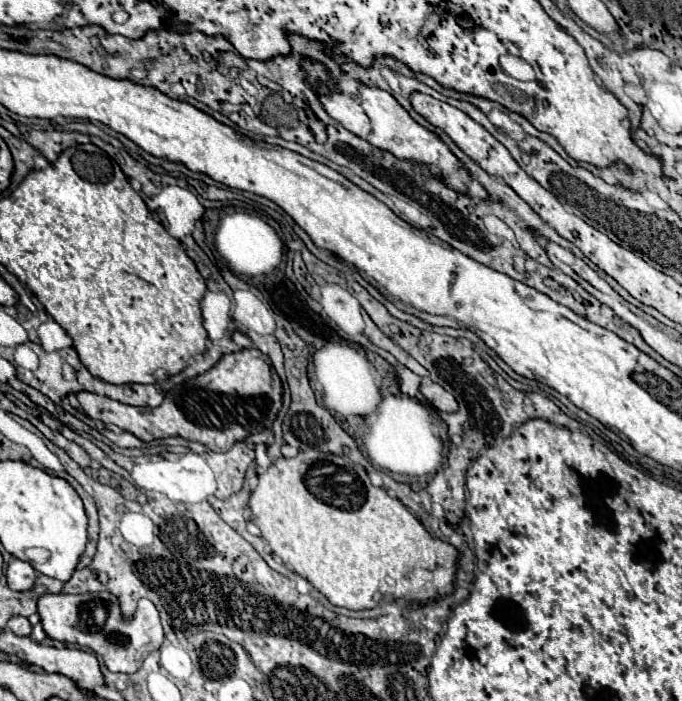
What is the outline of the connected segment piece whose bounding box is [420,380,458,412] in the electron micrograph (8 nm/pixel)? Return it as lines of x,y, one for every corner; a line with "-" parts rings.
422,382
422,386
420,386
420,392
424,394
424,398
434,406
434,408
438,408
440,412
456,412
458,410
458,402
456,402
456,398
450,394
450,392
446,392
440,384
434,384
434,382

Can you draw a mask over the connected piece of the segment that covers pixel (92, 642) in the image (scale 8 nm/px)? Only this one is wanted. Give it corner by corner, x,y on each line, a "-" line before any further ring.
112,592
44,594
38,598
38,614
48,638
92,648
104,658
110,672
136,672
146,656
160,650
164,642
158,610
148,598
140,598
134,616
124,616
120,610
120,600

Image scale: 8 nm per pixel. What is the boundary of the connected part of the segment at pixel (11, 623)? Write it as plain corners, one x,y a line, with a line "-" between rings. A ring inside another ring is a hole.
14,616
8,620
8,630
14,632
16,636
30,636
32,634
32,624
24,616

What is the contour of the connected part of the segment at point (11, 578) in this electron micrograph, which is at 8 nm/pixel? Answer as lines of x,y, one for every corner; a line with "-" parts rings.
12,560
8,564
8,570
6,570
6,578
8,578
8,586
12,590
30,590
36,582
36,570
32,568
32,564
28,562
22,562
22,560

